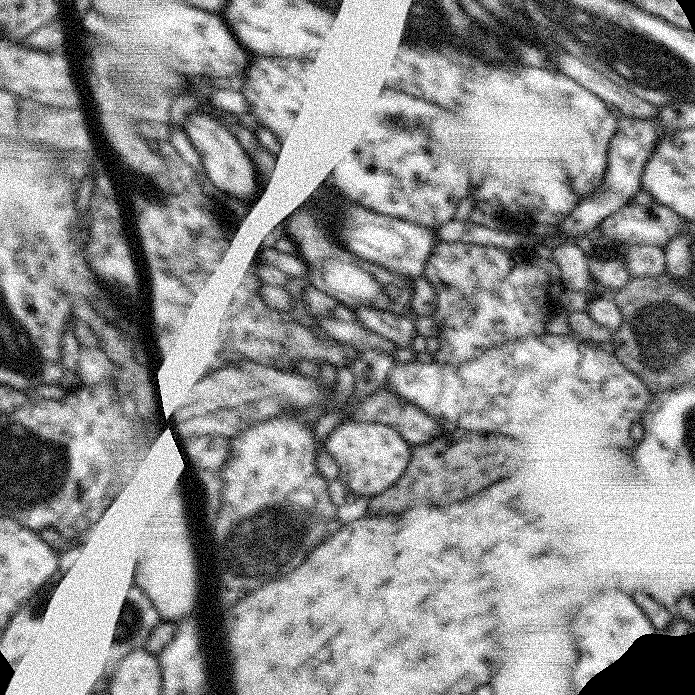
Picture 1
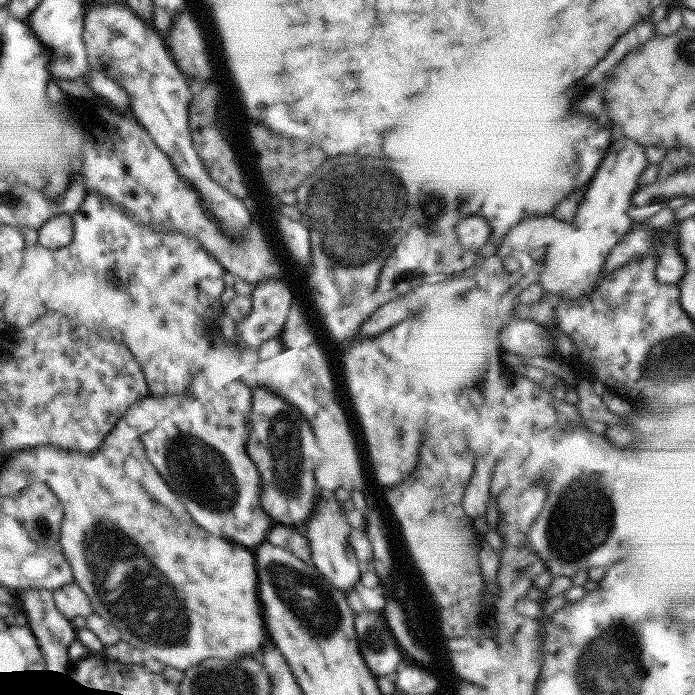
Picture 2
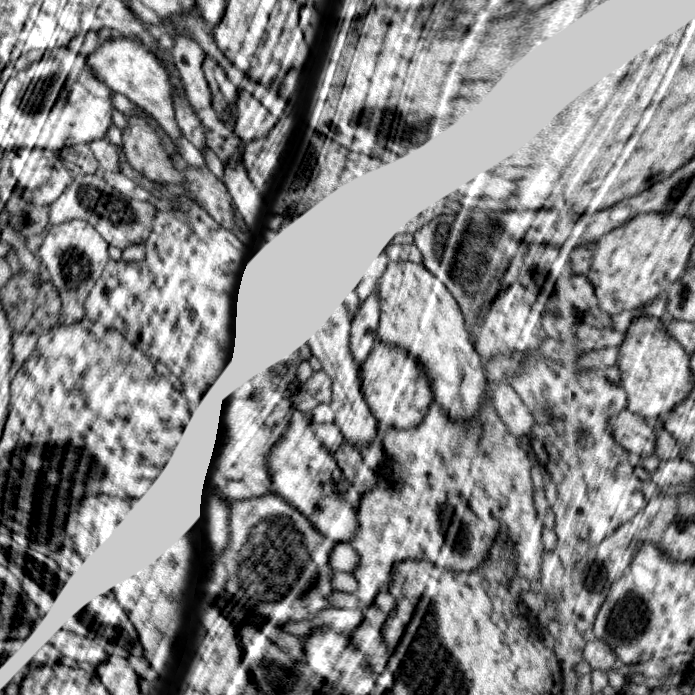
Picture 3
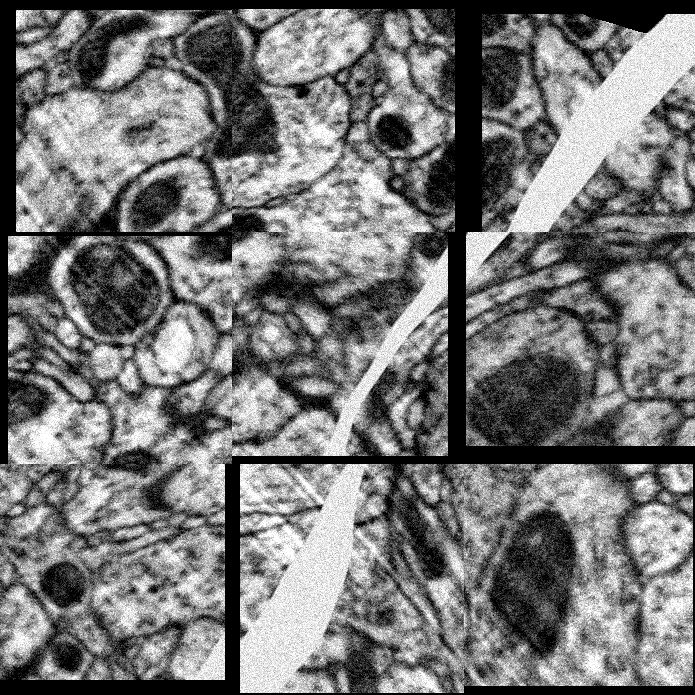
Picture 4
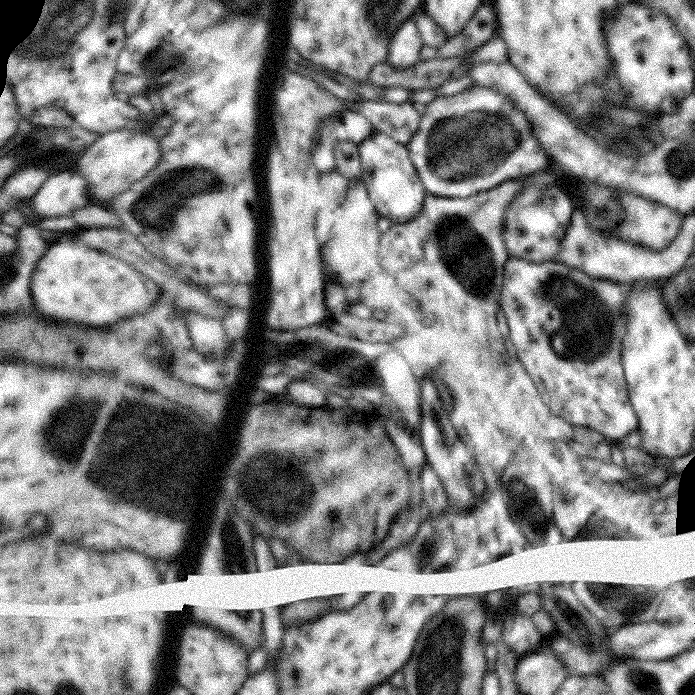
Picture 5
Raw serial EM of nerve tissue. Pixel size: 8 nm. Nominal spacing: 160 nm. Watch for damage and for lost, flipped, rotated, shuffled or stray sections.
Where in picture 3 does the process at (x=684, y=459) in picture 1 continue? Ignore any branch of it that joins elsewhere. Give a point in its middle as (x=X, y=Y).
(x=59, y=102)

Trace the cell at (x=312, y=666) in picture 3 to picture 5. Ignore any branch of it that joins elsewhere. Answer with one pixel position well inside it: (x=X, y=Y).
(x=451, y=4)

